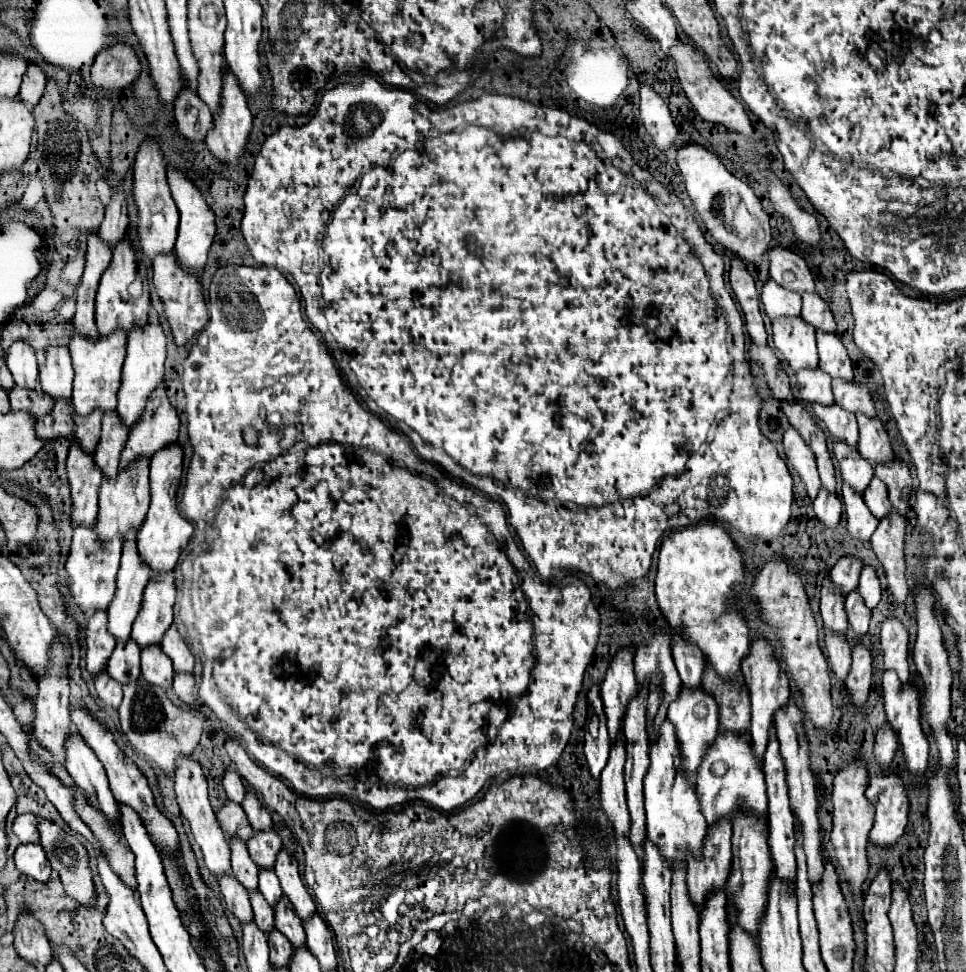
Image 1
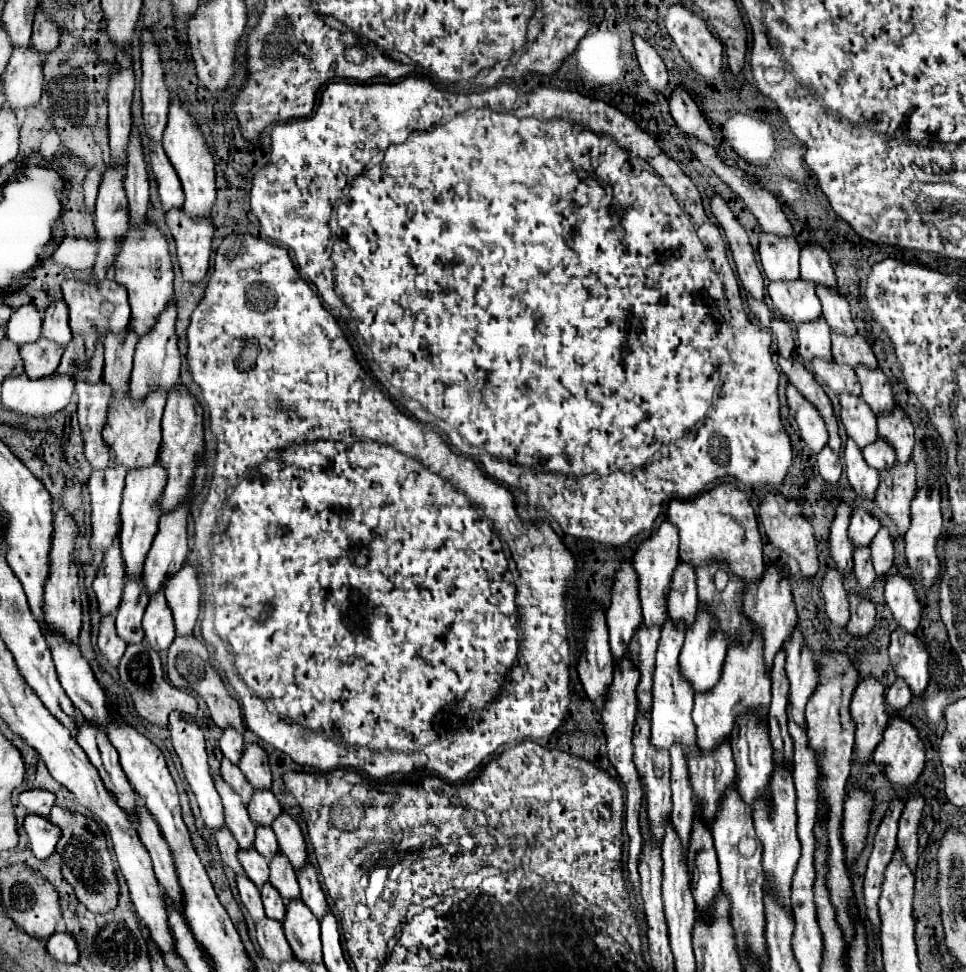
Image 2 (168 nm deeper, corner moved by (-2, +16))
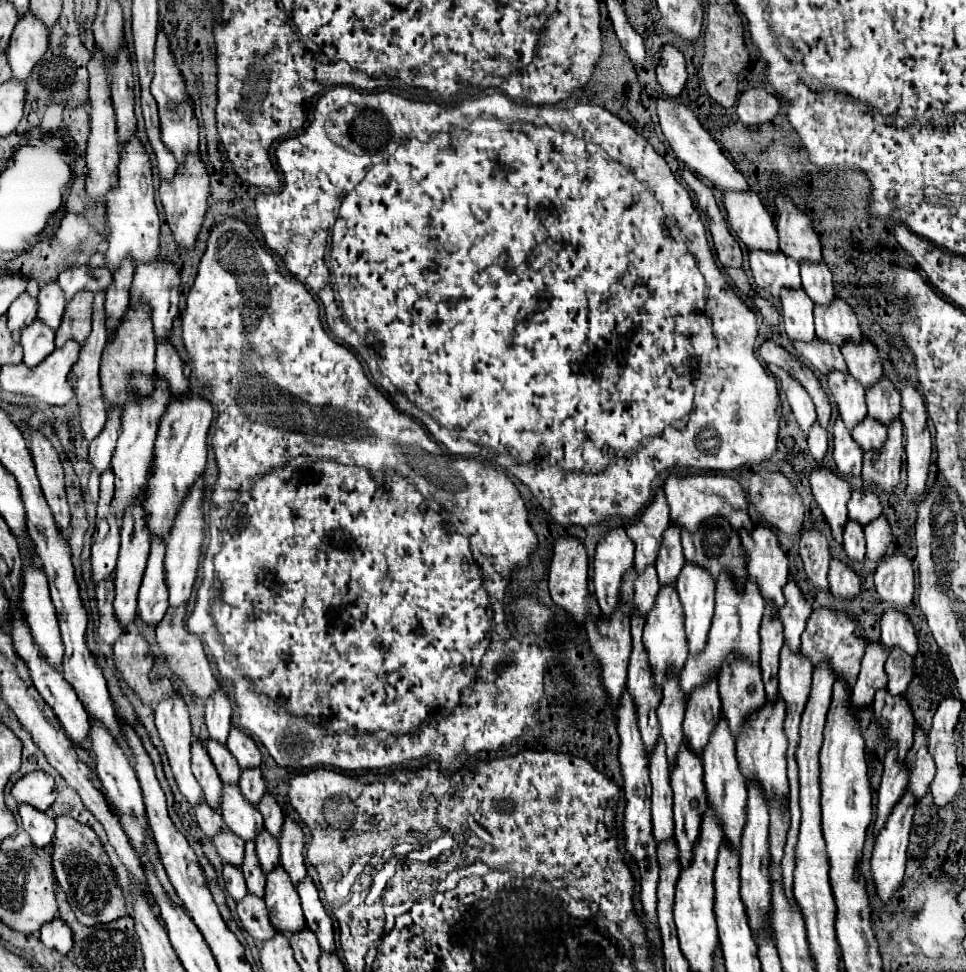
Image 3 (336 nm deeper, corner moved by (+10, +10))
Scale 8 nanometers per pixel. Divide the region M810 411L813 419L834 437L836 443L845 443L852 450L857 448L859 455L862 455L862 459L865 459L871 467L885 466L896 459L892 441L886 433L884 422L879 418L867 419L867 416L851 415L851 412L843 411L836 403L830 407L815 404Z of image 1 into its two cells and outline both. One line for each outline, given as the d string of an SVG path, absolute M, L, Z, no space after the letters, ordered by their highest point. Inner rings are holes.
M836 403L830 407L815 404L810 411L813 419L834 437L836 443L845 443L852 450L857 448L859 442L857 415L843 411Z
M857 415L857 426L859 429L857 449L862 459L865 459L871 467L893 463L896 457L884 422L879 418L867 419L867 416Z

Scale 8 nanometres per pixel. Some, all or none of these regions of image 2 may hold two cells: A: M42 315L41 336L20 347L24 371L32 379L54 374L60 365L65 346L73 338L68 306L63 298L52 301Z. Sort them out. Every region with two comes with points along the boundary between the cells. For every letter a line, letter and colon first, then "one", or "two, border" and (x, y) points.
A: two, border (41, 336), (43, 335), (54, 340), (63, 348)

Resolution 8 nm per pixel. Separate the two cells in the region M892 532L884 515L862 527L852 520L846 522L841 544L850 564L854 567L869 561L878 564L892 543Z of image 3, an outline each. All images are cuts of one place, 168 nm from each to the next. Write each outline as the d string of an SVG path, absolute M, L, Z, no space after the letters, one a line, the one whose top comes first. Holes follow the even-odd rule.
M884 515L876 518L863 527L865 532L865 561L878 564L883 560L886 549L892 543L892 532Z
M852 520L846 522L843 531L841 544L850 564L854 567L859 566L865 561L865 532L860 523Z

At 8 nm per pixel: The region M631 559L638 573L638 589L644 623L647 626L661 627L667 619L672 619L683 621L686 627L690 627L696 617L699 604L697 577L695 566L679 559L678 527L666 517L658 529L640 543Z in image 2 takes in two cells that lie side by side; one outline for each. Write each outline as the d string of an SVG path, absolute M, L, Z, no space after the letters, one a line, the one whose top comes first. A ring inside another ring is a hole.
M666 517L664 522L658 526L658 529L640 543L637 550L633 552L631 559L634 563L634 569L638 573L638 589L643 621L647 626L659 625L661 627L669 619L667 598L669 588L671 588L672 574L679 561L678 527Z
M679 559L672 574L671 588L667 598L669 619L683 621L690 627L696 617L699 604L695 566Z

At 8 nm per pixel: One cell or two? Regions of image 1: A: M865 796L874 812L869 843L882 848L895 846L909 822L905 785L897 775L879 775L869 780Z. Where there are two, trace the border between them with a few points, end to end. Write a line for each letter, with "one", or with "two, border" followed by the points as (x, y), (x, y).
A: one

